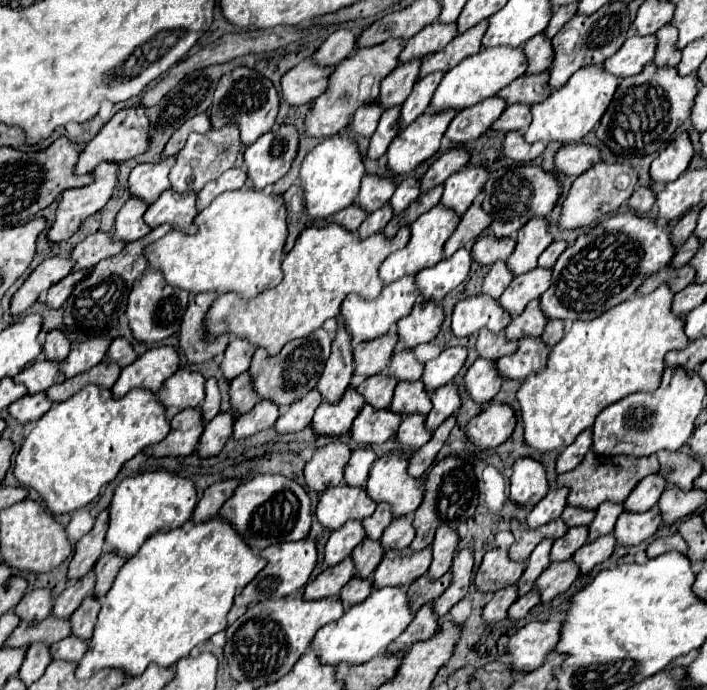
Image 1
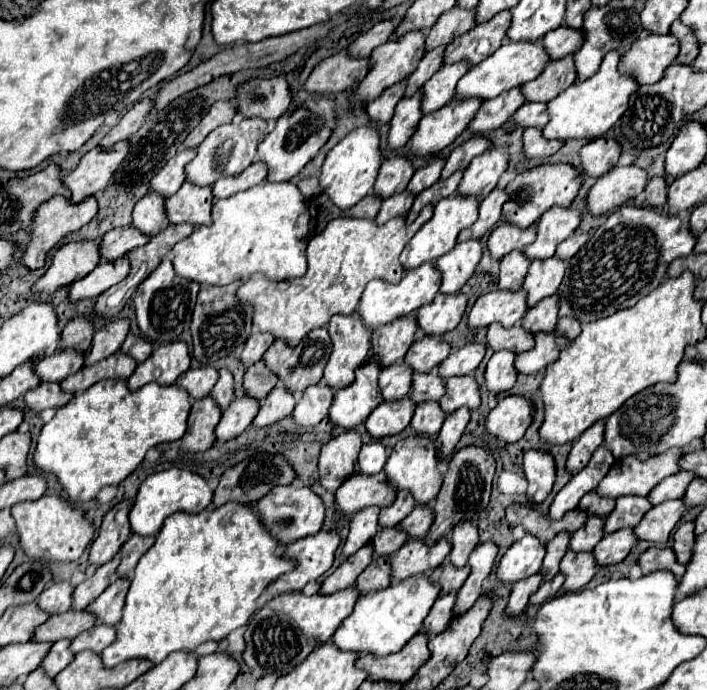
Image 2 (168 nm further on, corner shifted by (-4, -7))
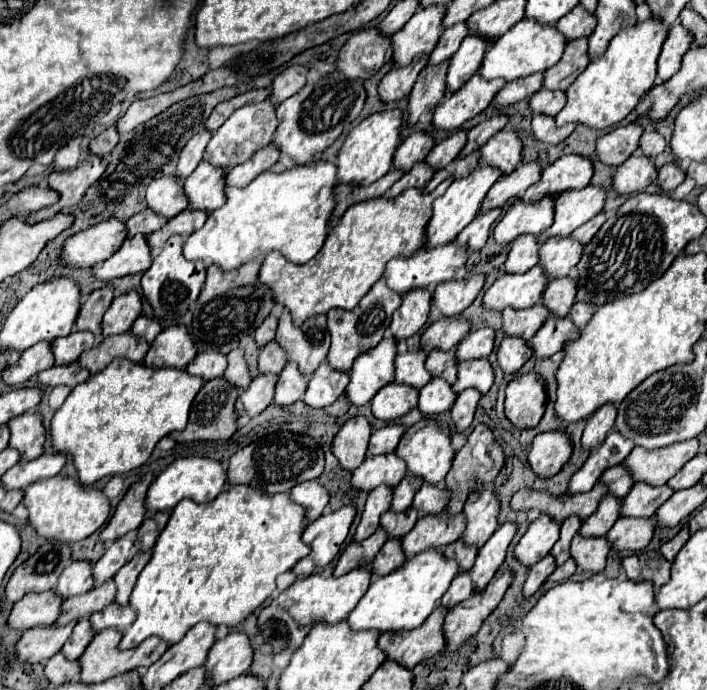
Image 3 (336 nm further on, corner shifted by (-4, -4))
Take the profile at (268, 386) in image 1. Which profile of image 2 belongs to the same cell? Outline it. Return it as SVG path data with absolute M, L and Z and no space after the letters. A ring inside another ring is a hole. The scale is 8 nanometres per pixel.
M318 327L318 329L312 329L296 347L290 347L286 341L276 339L270 345L270 349L264 353L264 361L278 375L280 383L284 383L294 393L298 393L298 391L302 393L302 389L306 389L306 385L314 385L314 381L322 379L330 353L332 353L332 341L330 341L328 329Z

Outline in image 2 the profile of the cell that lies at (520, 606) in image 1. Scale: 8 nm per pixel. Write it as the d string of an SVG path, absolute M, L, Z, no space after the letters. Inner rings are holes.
M558 573L558 575L556 575L554 579L550 579L550 581L544 581L544 583L540 585L540 589L530 597L530 605L540 605L542 601L554 597L554 595L558 593L558 589L562 587L562 583L564 583L564 575L562 575L562 573Z

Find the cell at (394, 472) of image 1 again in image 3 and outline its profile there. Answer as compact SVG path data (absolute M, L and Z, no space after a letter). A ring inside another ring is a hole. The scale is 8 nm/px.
M434 422L418 430L406 430L394 454L406 462L414 476L436 486L446 478L452 466L454 450L450 446L450 430Z

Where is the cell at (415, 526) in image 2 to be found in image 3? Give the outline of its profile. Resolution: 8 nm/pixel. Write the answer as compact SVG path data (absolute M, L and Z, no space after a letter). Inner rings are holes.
M424 484L416 492L412 506L418 510L420 516L428 516L428 514L440 514L446 508L446 504L448 504L448 492L446 492L446 488Z

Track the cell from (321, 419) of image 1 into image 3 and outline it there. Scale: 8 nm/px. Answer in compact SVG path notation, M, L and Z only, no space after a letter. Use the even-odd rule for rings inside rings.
M388 334L382 338L378 346L368 350L366 354L358 356L354 360L354 366L350 370L350 384L346 386L346 398L352 406L364 406L374 398L374 394L394 380L394 356L396 356L396 340Z

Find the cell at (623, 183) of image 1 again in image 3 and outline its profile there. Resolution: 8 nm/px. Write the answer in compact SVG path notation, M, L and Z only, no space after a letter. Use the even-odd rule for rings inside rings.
M630 156L622 166L618 166L616 176L612 178L612 190L616 194L640 192L656 180L656 174L656 166L646 156Z

